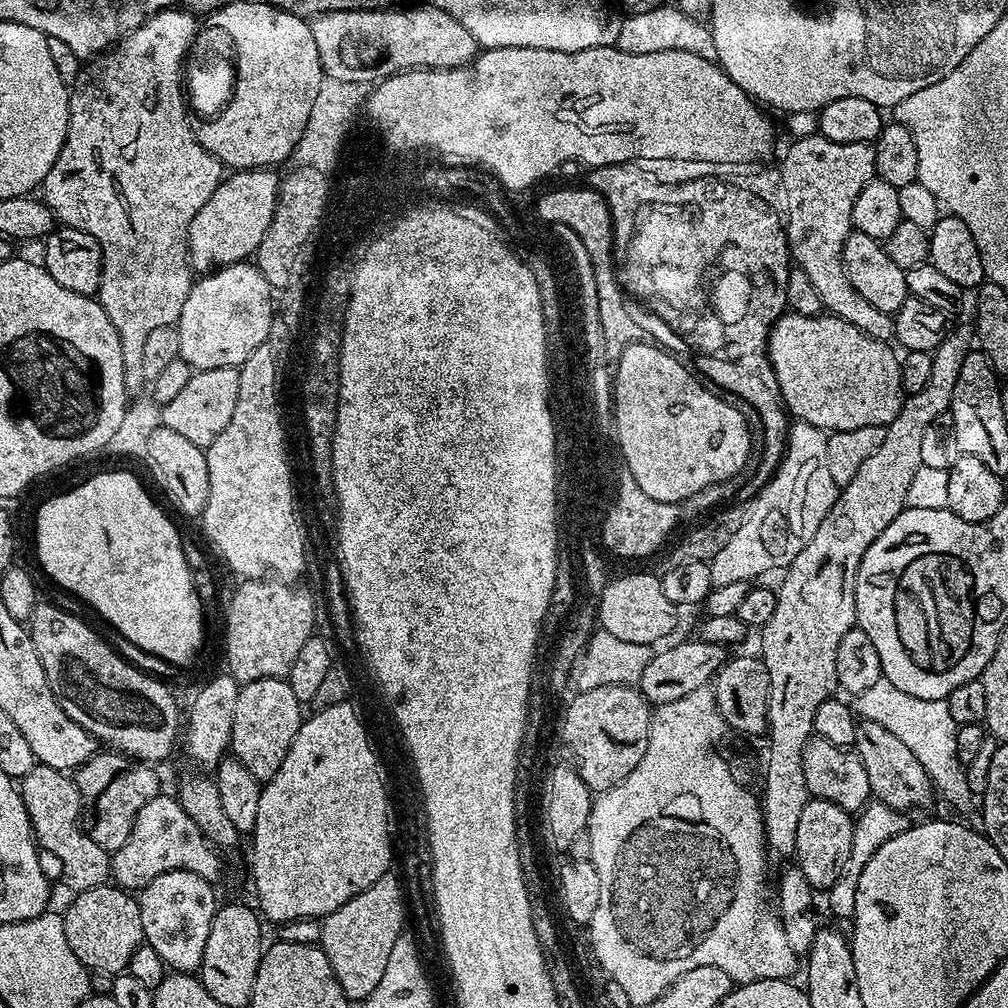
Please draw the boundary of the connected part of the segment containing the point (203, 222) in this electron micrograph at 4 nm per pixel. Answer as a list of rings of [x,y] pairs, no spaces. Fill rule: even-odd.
[[[267,167],[254,168],[251,170],[236,170],[228,176],[220,185],[213,187],[208,194],[208,200],[202,206],[202,210],[198,210],[198,214],[194,214],[191,220],[188,236],[194,236],[196,242],[206,240],[208,236],[224,236],[224,220],[230,220],[230,228],[232,226],[242,226],[244,228],[244,236],[250,234],[252,242],[250,246],[258,240],[260,234],[266,234],[272,220],[270,212],[276,212],[277,205],[282,200],[280,194],[280,180],[275,176],[275,171],[269,170]]]

